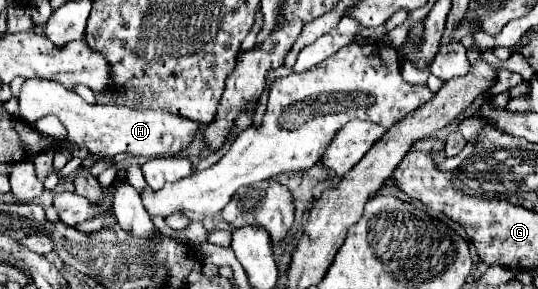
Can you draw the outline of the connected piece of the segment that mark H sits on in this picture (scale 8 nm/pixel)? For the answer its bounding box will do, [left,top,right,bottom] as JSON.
[19,80,199,158]

